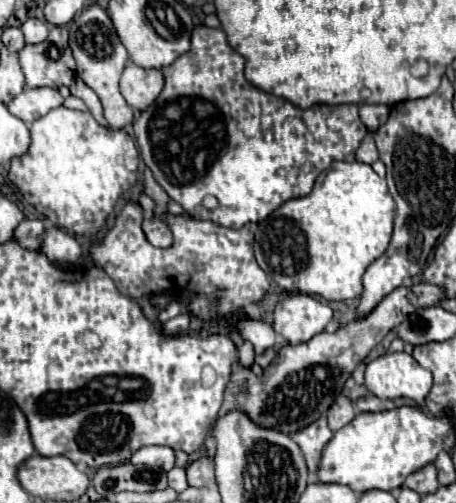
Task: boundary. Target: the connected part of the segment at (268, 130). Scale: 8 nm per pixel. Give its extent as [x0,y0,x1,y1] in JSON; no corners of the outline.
[134,25,368,229]

